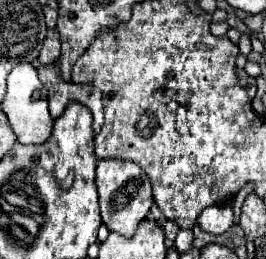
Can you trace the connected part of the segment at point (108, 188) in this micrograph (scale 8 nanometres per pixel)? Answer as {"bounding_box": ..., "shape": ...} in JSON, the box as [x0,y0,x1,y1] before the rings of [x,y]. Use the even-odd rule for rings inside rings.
{"bounding_box":[96,159,152,237],"shape":[[[100,159],[96,165],[96,185],[100,195],[102,221],[110,231],[124,237],[132,237],[138,223],[148,215],[152,205],[152,187],[148,175],[132,161],[122,159]]]}

